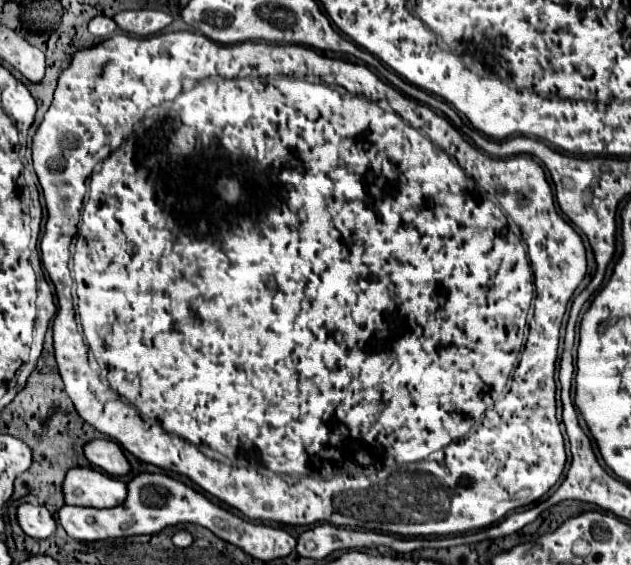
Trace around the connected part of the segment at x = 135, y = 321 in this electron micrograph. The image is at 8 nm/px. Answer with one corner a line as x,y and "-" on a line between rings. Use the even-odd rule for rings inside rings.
166,32
166,34
160,34
160,36
150,36
150,38
136,38
136,36
126,36
126,34
116,34
116,36
112,36
112,38
108,38
108,40
102,40
102,42
100,42
100,44
96,44
96,46
92,46
92,48
86,48
86,50
78,50
78,52
76,52
76,54
74,54
74,56
72,56
72,62
70,62
70,66
68,66
68,68
66,68
66,70
64,70
64,72
62,72
62,74
60,74
60,80
58,80
58,86
56,86
56,92
54,92
54,100
52,100
52,106
50,106
50,108
48,108
48,112
46,112
46,116
44,116
44,120
42,120
42,124
40,124
40,126
38,126
38,130
36,130
36,134
34,134
34,140
32,140
32,162
34,162
34,170
35,170
35,172
36,172
36,174
38,174
38,180
40,180
40,186
42,186
42,190
44,190
44,200
46,200
46,208
48,208
48,220
46,220
46,230
44,230
44,234
42,234
42,238
40,238
40,252
42,252
42,264
44,264
44,268
46,268
46,270
48,270
48,274
50,274
50,278
52,278
52,282
54,282
54,286
56,286
56,296
58,296
58,308
60,308
60,310
58,310
58,312
56,312
56,318
54,318
54,354
56,354
56,362
58,362
58,370
60,370
60,376
62,376
62,380
64,380
64,386
66,386
66,394
68,394
68,396
70,396
70,398
72,398
72,402
74,402
74,408
76,408
76,412
78,412
78,414
80,414
80,416
82,416
82,418
84,418
84,420
86,420
86,422
88,422
88,424
92,424
92,426
94,426
94,428
96,428
96,430
98,430
98,432
102,432
102,434
106,434
106,436
110,436
110,438
112,438
112,440
116,440
116,442
118,442
118,444
122,444
122,446
124,446
124,448
126,448
126,450
128,450
128,452
130,452
130,454
134,454
134,456
136,456
136,458
140,458
140,460
142,460
142,462
150,462
150,464
154,464
154,466
158,466
158,468
162,468
162,470
166,470
166,472
174,472
174,474
180,474
180,476
184,476
184,478
188,478
188,480
190,480
190,482
192,482
192,484
194,484
194,486
198,486
198,488
200,488
200,490
204,490
204,492
208,492
208,494
212,494
212,496
214,496
214,498
218,498
218,500
220,500
220,502
224,502
224,504
228,504
228,506
230,506
230,508
236,508
236,510
238,510
238,512
242,512
242,514
244,514
244,516
246,516
246,518
252,518
252,520
274,520
274,522
282,522
282,524
294,524
294,526
310,526
310,524
316,524
316,522
328,522
328,524
336,524
336,526
350,526
350,528
358,528
358,530
374,530
374,532
388,532
388,534
400,534
400,536
446,536
446,534
456,534
456,532
458,532
458,534
464,534
464,532
468,532
468,530
480,530
480,528
486,528
486,526
492,526
492,524
496,524
496,522
498,522
498,520
502,520
502,518
504,518
504,516
506,516
506,514
508,514
508,512
510,512
510,510
514,510
514,508
520,508
520,506
528,506
528,504
532,504
532,502
536,502
536,500
540,500
540,498
542,498
542,496
544,496
544,494
546,494
546,492
548,492
548,490
550,490
550,488
552,488
552,486
554,486
554,484
556,484
556,482
558,482
558,478
560,478
560,474
562,474
562,470
564,470
564,464
566,464
566,454
564,454
564,440
562,440
562,432
560,432
560,426
558,426
558,420
556,420
556,400
554,400
554,394
556,394
556,384
554,384
554,372
555,372
555,365
556,365
556,361
557,361
557,359
558,359
558,334
560,334
560,324
562,324
562,316
564,316
564,310
566,310
566,304
568,304
568,300
570,300
570,298
572,298
572,294
574,294
574,290
576,290
576,288
578,288
578,284
580,284
580,282
582,282
582,278
584,278
584,274
586,274
586,254
584,254
584,244
582,244
582,238
580,238
580,234
578,234
578,232
576,232
576,230
574,230
574,228
572,228
572,226
570,226
570,224
568,224
568,222
566,222
566,220
564,220
564,218
562,218
562,216
560,216
560,214
558,214
558,210
556,210
556,204
554,204
554,198
552,198
552,190
551,190
551,187
550,187
550,184
548,184
548,182
546,182
546,176
544,176
544,172
542,172
542,168
540,168
540,166
538,166
538,164
536,164
536,162
534,162
534,160
532,160
532,158
524,158
524,156
514,156
514,158
490,158
490,156
488,156
488,154
482,154
482,152
480,152
480,150
478,150
478,148
474,148
474,146
472,146
472,144
470,144
470,142
468,142
468,140
466,140
466,138
462,138
462,134
460,134
460,132
458,132
458,130
456,130
456,128
454,128
454,126
452,126
452,124
450,124
450,122
448,122
448,120
446,120
446,118
444,118
444,116
440,116
440,114
436,114
436,112
434,112
434,110
430,110
430,108
426,108
426,106
424,106
424,104
420,104
420,102
416,102
416,100
410,100
410,98
408,98
408,96
404,96
404,94
402,94
402,92
398,92
398,90
396,90
396,88
392,88
392,86
388,86
388,84
386,84
386,82
382,82
382,80
380,80
380,78
378,78
378,76
376,76
376,74
372,74
372,72
370,72
370,70
368,70
368,67
367,67
367,66
366,66
366,65
364,65
364,64
357,64
357,63
352,63
352,62
349,62
349,61
344,61
344,60
341,60
341,59
336,59
336,58
329,58
329,57
326,57
326,56
325,56
325,55
323,55
323,54
322,54
322,53
318,53
318,51
316,51
316,50
315,50
315,49
313,49
313,48
306,48
306,46
298,46
298,44
266,44
266,42
240,42
240,44
218,44
218,42
214,42
214,40
210,40
210,38
206,38
206,36
204,36
204,34
200,34
200,32
-
518,194
522,194
522,198
520,198
520,200
518,200
518,198
516,198
516,196
518,196
-
74,236
78,236
78,242
76,242
76,252
74,252
74,280
76,280
76,294
78,294
78,318
80,318
80,324
82,324
82,330
84,330
84,334
82,334
82,332
80,332
80,328
78,328
78,318
76,318
76,310
74,310
74,308
72,308
72,296
70,296
70,290
72,290
72,284
74,284
74,280
72,280
72,276
70,276
70,270
68,270
68,260
70,260
70,242
72,242
72,238
74,238
-
532,301
533,301
533,304
534,304
534,318
532,318
532,319
531,319
531,320
532,320
532,322
530,322
530,334
529,334
529,333
528,333
528,332
529,332
529,327
528,327
528,322
529,322
529,321
528,321
528,313
529,313
529,310
530,310
530,308
531,308
531,304
532,304
-
88,348
90,348
90,352
92,352
92,354
94,354
94,358
96,358
96,362
98,362
98,364
100,364
100,368
102,368
102,376
100,376
100,372
98,372
98,370
96,370
96,368
92,368
92,366
90,366
90,360
88,360
-
514,368
516,368
516,372
518,372
518,374
514,374
514,376
512,376
512,384
508,384
508,378
510,378
510,372
512,372
512,370
514,370

